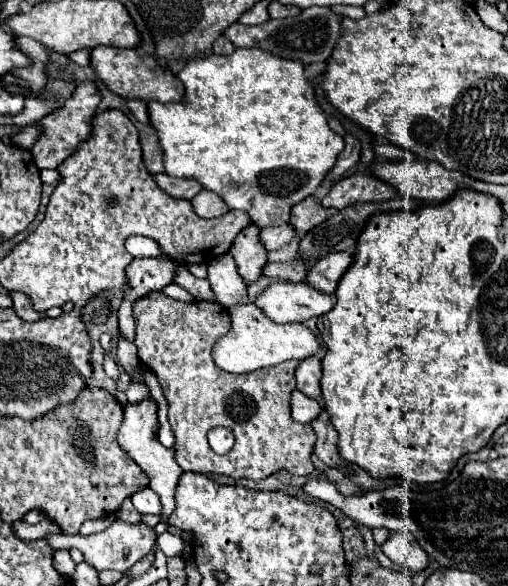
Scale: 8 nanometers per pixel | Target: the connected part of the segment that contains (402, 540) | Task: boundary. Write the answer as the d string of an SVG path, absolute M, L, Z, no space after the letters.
M391 530L389 540L381 546L381 550L385 552L387 558L391 558L393 562L397 562L409 570L423 570L429 564L427 554L423 554L423 550L419 550L419 544L415 542L413 534L409 534L409 532Z

